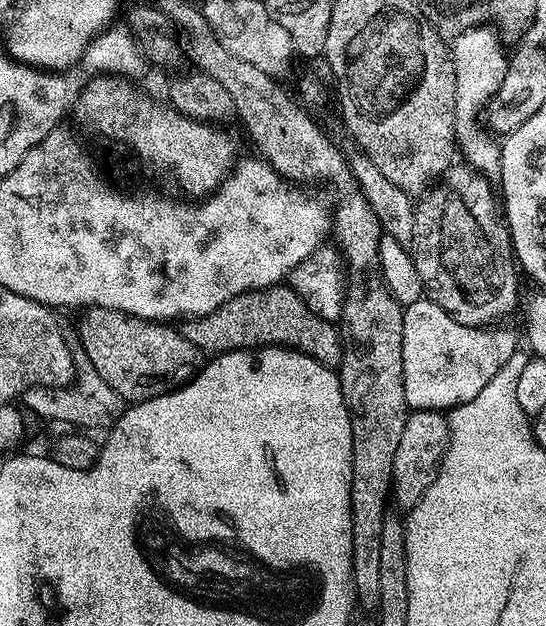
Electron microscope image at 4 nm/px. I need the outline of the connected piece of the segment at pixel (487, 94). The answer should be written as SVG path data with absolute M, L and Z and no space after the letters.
M476 26L464 34L457 34L451 39L450 53L454 64L456 87L454 88L454 128L456 145L463 161L487 180L499 179L502 160L500 159L501 143L491 133L484 131L480 123L480 113L498 92L502 80L508 71L509 55L504 55L505 47L495 29L488 26Z

